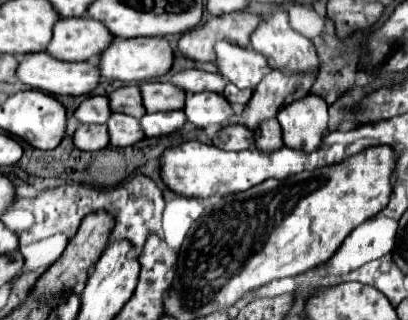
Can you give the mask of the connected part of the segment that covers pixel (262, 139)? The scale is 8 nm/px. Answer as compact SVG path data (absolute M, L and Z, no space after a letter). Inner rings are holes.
M267 120L267 124L261 124L261 128L255 132L255 150L261 154L277 152L283 148L281 140L281 126L277 120Z

